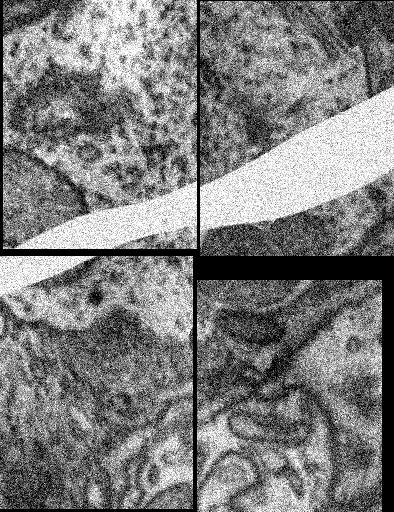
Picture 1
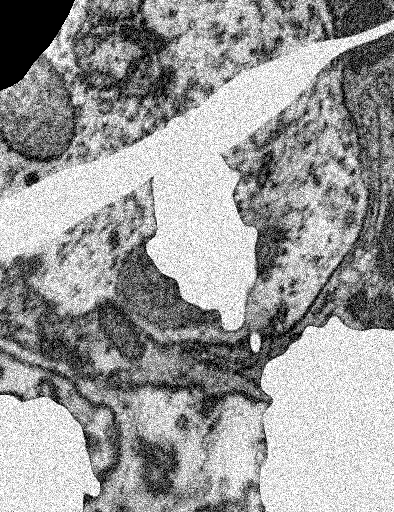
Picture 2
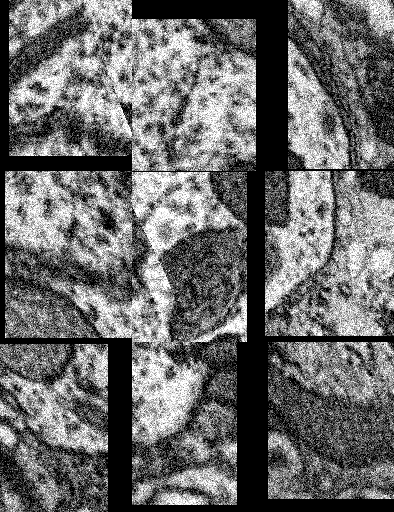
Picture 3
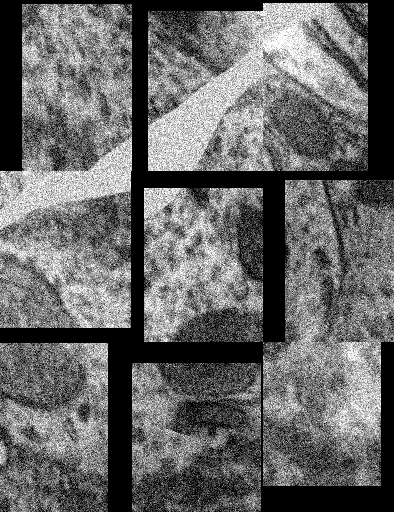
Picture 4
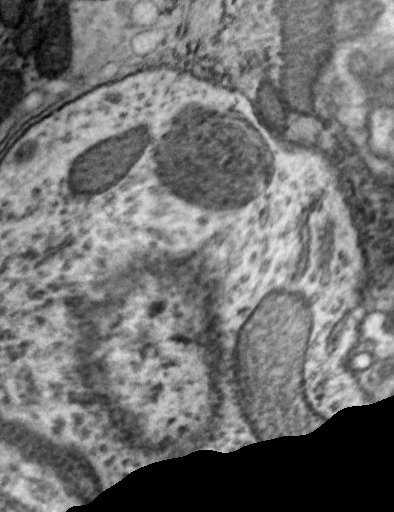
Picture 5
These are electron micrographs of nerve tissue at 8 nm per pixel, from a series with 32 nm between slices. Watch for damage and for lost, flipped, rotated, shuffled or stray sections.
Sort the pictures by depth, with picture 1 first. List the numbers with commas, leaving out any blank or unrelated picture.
1, 2, 4, 5, 3

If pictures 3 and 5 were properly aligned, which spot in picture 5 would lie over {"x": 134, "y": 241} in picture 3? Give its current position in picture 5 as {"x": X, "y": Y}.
{"x": 149, "y": 263}

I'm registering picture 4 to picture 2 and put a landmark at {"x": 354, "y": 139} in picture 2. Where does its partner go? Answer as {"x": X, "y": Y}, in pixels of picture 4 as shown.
{"x": 252, "y": 105}

